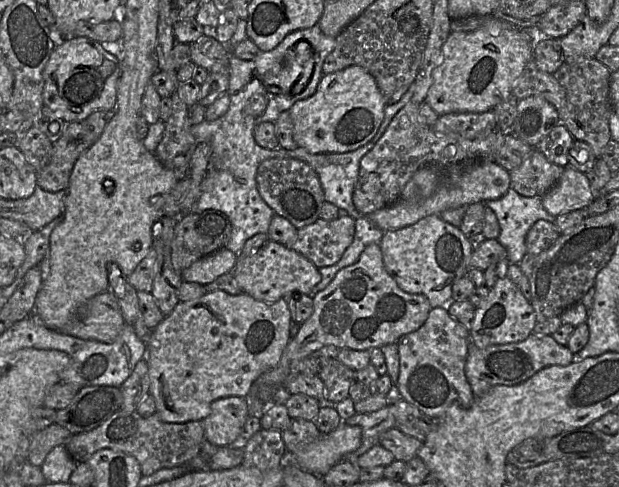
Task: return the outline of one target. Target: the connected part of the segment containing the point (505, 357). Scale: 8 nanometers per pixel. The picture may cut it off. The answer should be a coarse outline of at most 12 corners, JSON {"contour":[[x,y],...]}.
{"contour":[[552,335],[478,348],[465,375],[473,395],[516,385],[575,355]]}

